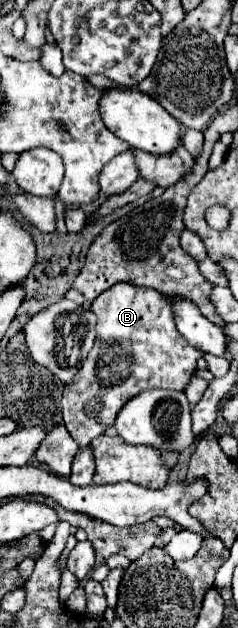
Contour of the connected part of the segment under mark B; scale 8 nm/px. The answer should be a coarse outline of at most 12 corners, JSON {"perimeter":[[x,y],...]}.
{"perimeter":[[114,285],[62,395],[80,447],[144,389],[190,383],[202,351],[156,289]]}

